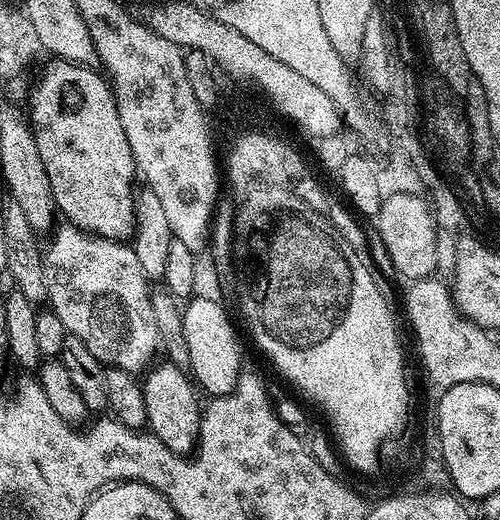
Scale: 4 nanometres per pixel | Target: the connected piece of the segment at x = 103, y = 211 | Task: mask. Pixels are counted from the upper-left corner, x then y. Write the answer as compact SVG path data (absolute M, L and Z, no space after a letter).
M54 59L53 64L49 64L41 72L41 77L37 80L37 85L33 88L33 93L29 96L29 108L33 113L28 113L27 119L37 137L39 146L39 158L43 158L43 170L47 170L47 178L51 182L51 194L58 213L66 216L68 223L75 228L82 228L90 236L102 236L108 240L128 241L134 235L137 215L133 209L133 198L135 187L133 188L133 176L138 175L137 164L131 154L131 146L127 142L127 134L123 134L123 122L119 122L119 110L117 102L113 99L113 89L110 81L106 79L100 71L92 72L92 67L84 64L73 64L70 60Z

